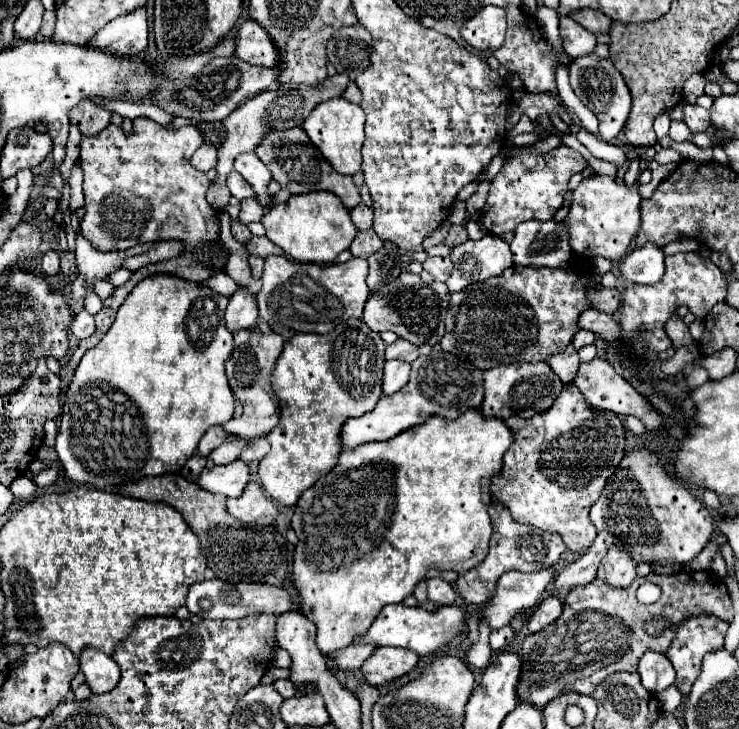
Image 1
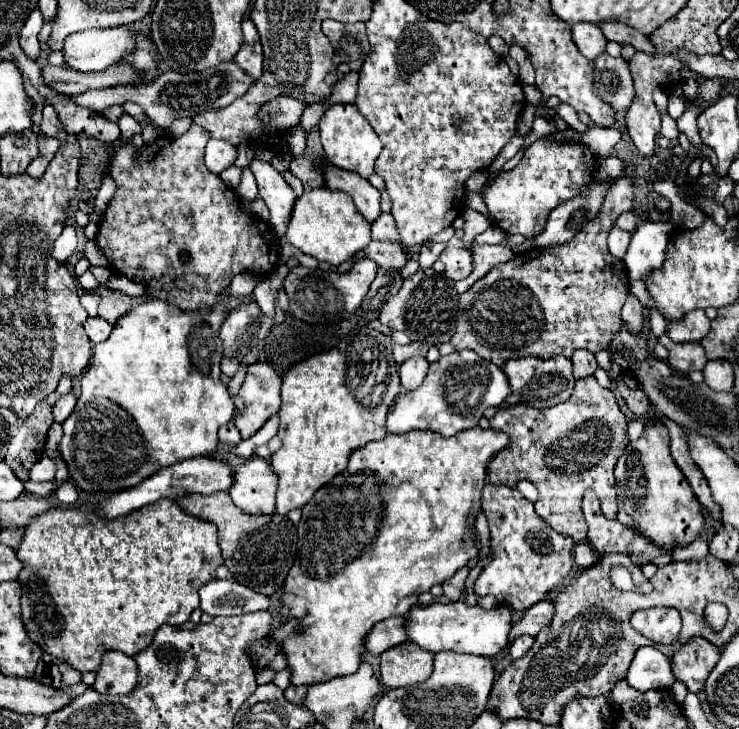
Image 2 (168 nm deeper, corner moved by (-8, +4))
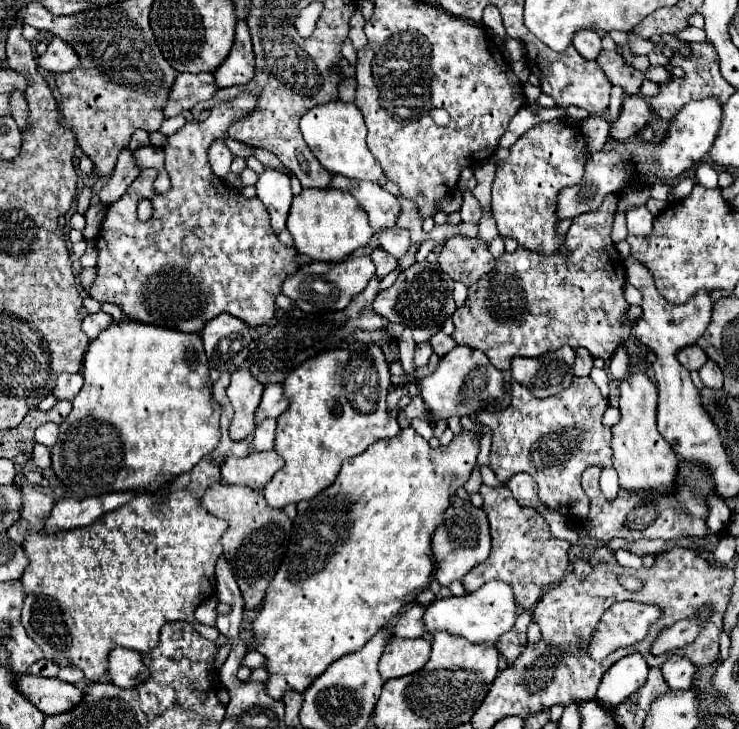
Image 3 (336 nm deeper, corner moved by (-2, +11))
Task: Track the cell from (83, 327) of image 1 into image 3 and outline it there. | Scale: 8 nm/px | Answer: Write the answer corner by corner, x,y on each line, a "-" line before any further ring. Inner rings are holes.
90,313
82,321
82,331
88,335
88,339
96,339
102,329
106,329
112,323
112,317
108,313

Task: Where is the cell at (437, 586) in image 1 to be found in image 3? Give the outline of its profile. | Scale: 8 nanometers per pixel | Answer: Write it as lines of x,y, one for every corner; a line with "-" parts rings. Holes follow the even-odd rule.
458,497
452,501
444,519
446,519
446,523
442,527
438,527
432,535
432,551
434,551
434,559
436,559
434,575
442,587
448,587
450,583
460,581
474,565
488,559
490,529
488,529
488,519
486,519
484,511
476,509
472,503
460,501

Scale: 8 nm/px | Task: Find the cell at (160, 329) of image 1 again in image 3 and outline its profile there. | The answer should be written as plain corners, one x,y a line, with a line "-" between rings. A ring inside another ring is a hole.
124,317
120,323
112,323
94,341
90,341
86,357
84,357
84,367
82,367
84,385
72,401
70,415
60,423
60,437
58,437
58,443
52,447
52,469
58,475
58,479
80,497
104,495
108,491
128,491
128,489
148,489
150,493
156,493
176,475
190,471
204,455
212,453
220,441
220,431
218,431
220,405
212,399
208,369
210,369
208,357
204,357
204,341
200,333
180,333
178,329
164,329
160,325
144,325
128,317

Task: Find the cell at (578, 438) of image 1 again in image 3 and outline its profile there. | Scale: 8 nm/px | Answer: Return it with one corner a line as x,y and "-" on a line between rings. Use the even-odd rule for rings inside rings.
574,377
572,385
564,389
562,393
546,399
536,399
526,387
518,385
516,381
512,383
512,401
504,411
498,413
480,413
478,419
492,429
492,451
490,451
490,469
496,473
496,477
506,483
514,473
530,473
534,481
538,483
538,493
540,501
548,507
560,513
566,519
572,521
584,521
588,517
588,497
584,489
580,487
580,477
584,469
598,465
602,469
600,473
600,489
606,497
606,501
614,501
620,485
618,485
618,475
616,469
612,467
612,431
602,423
602,415
608,409
608,399
600,395
600,389
594,385
590,377

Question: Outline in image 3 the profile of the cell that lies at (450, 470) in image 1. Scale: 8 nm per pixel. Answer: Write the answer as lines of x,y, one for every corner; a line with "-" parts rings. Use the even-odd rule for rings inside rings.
412,427
392,439
372,443
362,455
346,459
334,485
310,501
298,503
298,515
288,553
276,571
264,605
254,619
254,649
268,657
268,695
282,699
288,689
306,691
312,681
336,659
356,653
382,627
416,599
434,581
432,533
444,523
444,511
452,497
468,481
476,467
482,433
464,429
450,445
432,449

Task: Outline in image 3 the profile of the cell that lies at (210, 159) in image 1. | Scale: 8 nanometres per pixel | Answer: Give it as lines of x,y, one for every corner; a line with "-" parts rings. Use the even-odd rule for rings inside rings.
214,141
208,149
208,161
210,161
210,167
214,171
214,175
218,177
226,177
230,173
230,163
232,163
234,155
230,153
230,149
226,147
224,141

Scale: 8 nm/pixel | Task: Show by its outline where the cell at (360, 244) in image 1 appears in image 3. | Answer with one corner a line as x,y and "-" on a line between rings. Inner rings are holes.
380,247
372,249
370,259
374,261
374,265
376,265
376,275
378,275
380,279
382,279
384,275
388,275
392,269
396,269
396,265
398,265
398,261
396,261
390,253
386,253
384,249
380,249

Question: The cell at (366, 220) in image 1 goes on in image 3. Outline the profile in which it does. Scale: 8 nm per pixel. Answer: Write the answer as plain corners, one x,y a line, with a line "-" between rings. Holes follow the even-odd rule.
392,227
392,229
382,229
380,233
374,233
376,239
380,241
380,247
386,249
390,255
396,259
402,259
408,249
410,249
410,239
408,239
408,229

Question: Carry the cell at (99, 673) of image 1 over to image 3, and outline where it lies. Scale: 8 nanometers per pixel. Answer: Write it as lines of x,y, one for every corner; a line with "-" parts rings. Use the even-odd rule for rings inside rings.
116,647
108,655
108,677
116,687
130,689
142,683
144,679
148,679
148,669
142,665
140,653
132,649

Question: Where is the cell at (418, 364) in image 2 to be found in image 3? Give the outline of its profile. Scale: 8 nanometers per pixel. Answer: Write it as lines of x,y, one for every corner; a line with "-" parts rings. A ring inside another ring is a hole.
430,343
416,345
416,351
414,351
414,367
416,367
416,369
422,369
422,367
428,363
430,355
432,355
432,347
430,347

